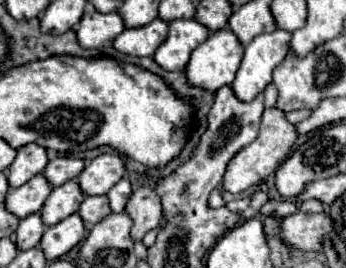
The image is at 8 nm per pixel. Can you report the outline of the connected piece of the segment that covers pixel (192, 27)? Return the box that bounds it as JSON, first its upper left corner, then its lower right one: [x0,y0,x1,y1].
[154,20,210,70]

